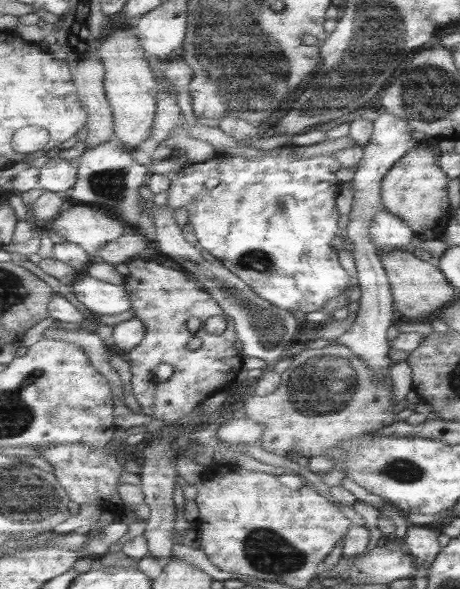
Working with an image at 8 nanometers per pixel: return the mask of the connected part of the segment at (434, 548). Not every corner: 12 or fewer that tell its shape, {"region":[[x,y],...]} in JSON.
{"region":[[409,525],[403,547],[415,570],[428,567],[441,548],[439,532]]}

